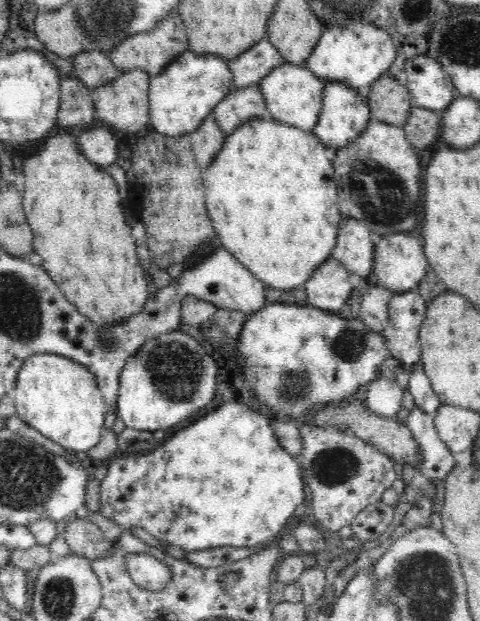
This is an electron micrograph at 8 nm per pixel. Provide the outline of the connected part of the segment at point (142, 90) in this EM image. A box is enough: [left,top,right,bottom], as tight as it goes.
[90,70,150,135]

